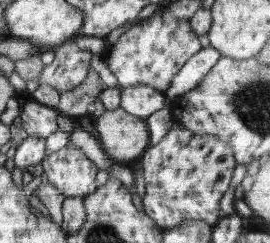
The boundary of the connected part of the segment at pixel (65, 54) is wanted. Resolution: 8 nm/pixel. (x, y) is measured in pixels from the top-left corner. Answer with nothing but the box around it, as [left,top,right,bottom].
[40,40,92,92]

